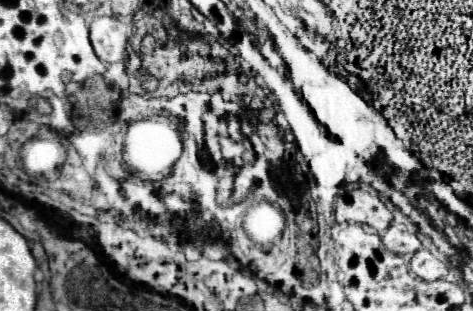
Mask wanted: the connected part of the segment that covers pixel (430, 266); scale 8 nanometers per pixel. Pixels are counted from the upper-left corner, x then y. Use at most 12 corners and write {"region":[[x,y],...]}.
{"region":[[428,250],[410,260],[416,276],[428,282],[446,278],[448,266]]}

